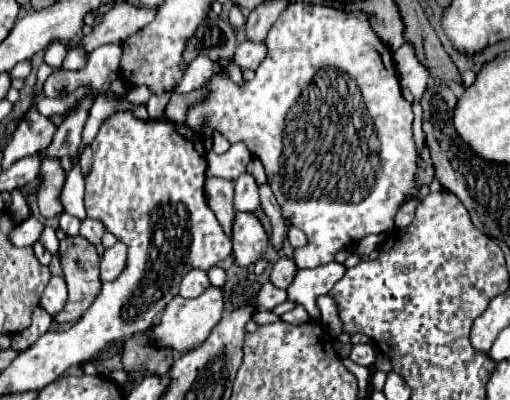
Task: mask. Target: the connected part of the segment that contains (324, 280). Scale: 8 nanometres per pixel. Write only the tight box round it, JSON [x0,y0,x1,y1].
[287,261,345,319]

